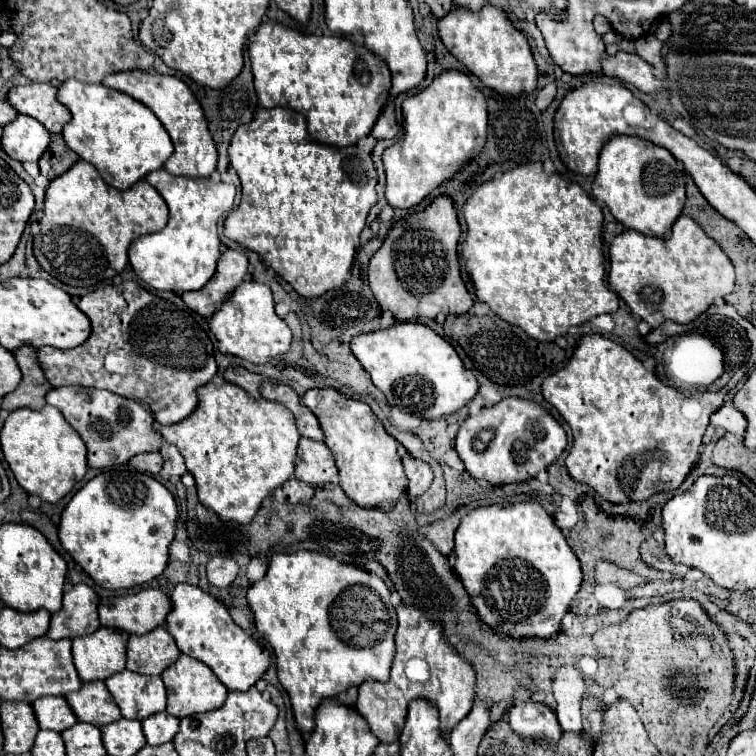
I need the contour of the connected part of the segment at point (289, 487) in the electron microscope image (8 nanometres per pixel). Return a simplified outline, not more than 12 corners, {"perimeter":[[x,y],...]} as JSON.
{"perimeter":[[291,478],[283,492],[291,504],[307,504],[313,488]]}

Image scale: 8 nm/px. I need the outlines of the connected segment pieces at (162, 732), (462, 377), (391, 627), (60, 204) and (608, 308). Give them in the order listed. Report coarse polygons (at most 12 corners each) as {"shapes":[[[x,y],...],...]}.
{"shapes":[[[157,712],[141,720],[147,744],[171,742],[179,718]],[[401,322],[351,352],[387,404],[441,418],[475,376],[431,328]],[[319,552],[249,586],[295,722],[389,680],[379,576]],[[79,160],[51,180],[33,252],[69,286],[99,286],[163,230],[147,180],[105,184]],[[539,162],[465,202],[475,296],[533,340],[613,314],[603,212]]]}

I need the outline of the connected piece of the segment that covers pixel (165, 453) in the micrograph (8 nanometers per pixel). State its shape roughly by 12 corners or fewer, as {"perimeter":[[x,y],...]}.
{"perimeter":[[165,442],[161,478],[179,478],[187,472],[183,456],[173,444]]}

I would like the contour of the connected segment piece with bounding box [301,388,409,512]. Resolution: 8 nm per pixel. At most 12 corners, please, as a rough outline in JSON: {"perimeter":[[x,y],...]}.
{"perimeter":[[333,388],[301,404],[321,424],[343,492],[391,512],[409,480],[369,404]]}

